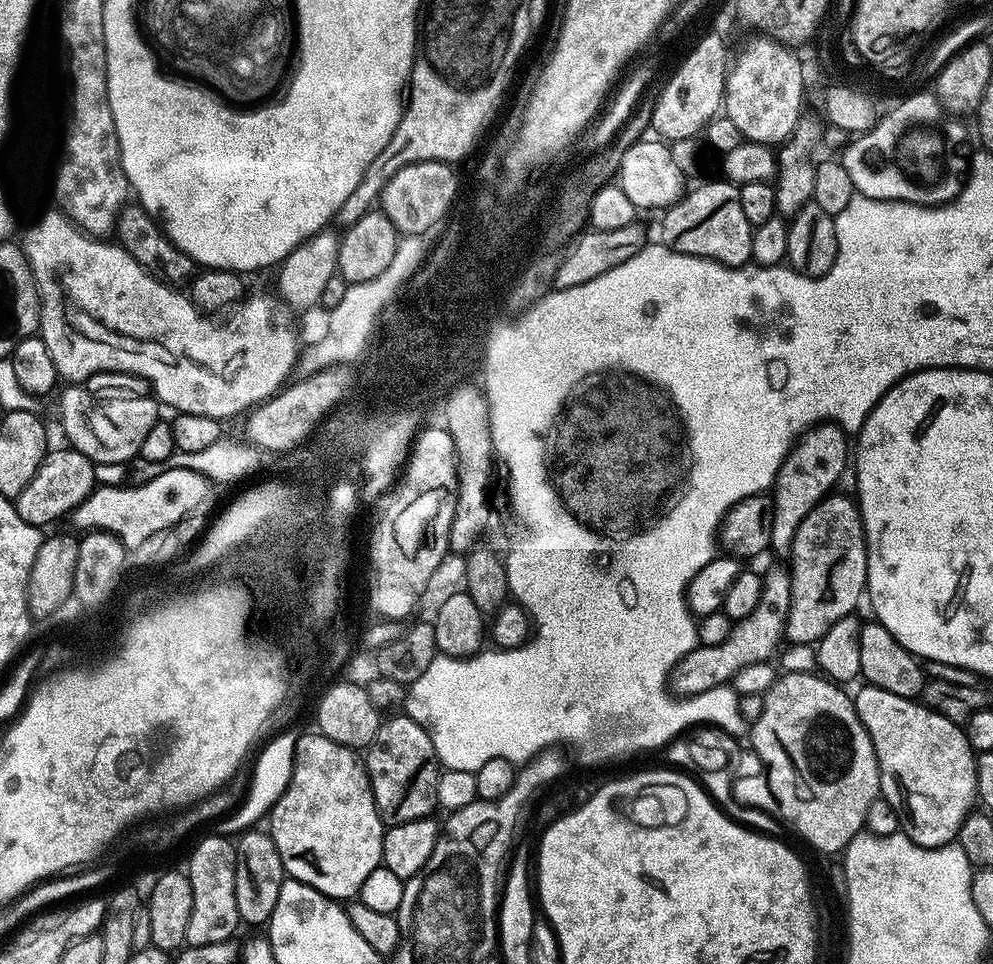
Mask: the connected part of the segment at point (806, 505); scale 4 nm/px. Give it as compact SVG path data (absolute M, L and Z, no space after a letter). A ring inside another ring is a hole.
M835 426L809 428L792 446L792 451L782 462L770 495L774 506L774 526L770 526L770 549L784 558L791 557L794 534L802 526L802 518L818 506L818 502L833 491L840 475L850 468L849 437Z

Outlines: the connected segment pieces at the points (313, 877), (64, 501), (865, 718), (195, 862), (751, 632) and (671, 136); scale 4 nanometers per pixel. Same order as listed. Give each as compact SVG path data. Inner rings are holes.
M305 731L297 740L293 776L270 811L270 835L282 858L284 871L291 879L309 884L331 900L348 902L359 897L362 882L366 882L370 870L381 867L386 825L380 821L376 809L365 761L361 757L359 760L353 749L320 735L319 731L311 731Z
M53 447L42 458L34 478L26 482L26 490L14 498L14 503L22 522L30 522L34 527L43 529L44 524L52 524L59 516L67 517L97 487L97 469L91 460L87 460L77 448Z
M865 683L864 688L860 688L854 692L854 703L856 705L856 713L862 722L862 726L866 726L866 734L870 734L872 745L874 746L874 754L878 762L878 770L880 771L880 796L893 808L900 819L900 827L904 835L909 836L914 843L923 848L940 848L944 844L953 843L960 835L960 827L969 812L973 811L974 805L977 803L976 794L976 757L977 753L972 751L970 742L966 738L963 727L956 724L950 718L946 718L942 714L938 714L934 710L930 710L923 702L917 702L915 699L907 700L898 694L890 694L890 690L882 690L875 688L870 683Z
M227 835L208 836L192 852L186 871L190 890L194 890L194 910L186 926L186 941L194 946L210 946L210 942L231 940L242 921L238 914L238 898L234 898L236 877L236 845Z
M772 568L763 573L764 589L758 606L746 618L735 621L726 642L718 646L697 646L693 652L682 657L674 669L674 686L681 695L693 696L694 693L705 692L732 682L740 670L755 663L769 662L777 655L788 627L790 614L790 594L792 593L792 577L789 569Z
M706 40L688 60L676 80L669 85L660 106L656 109L656 121L651 131L665 142L690 140L697 137L709 121L721 111L724 103L724 83L728 76L730 56L721 48L720 40Z

